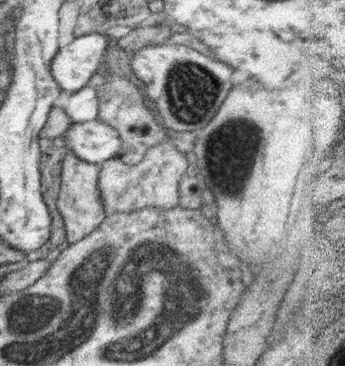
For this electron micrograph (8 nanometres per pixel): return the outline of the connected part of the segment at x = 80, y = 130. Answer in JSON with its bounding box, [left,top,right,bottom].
[64,119,122,163]

